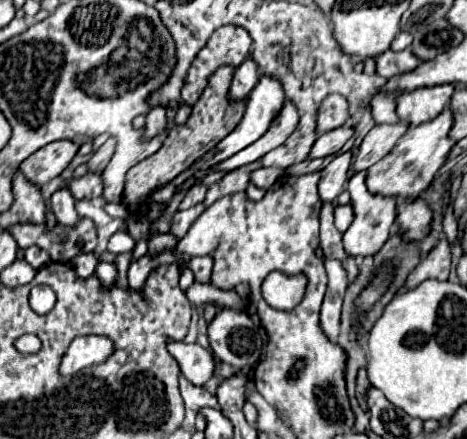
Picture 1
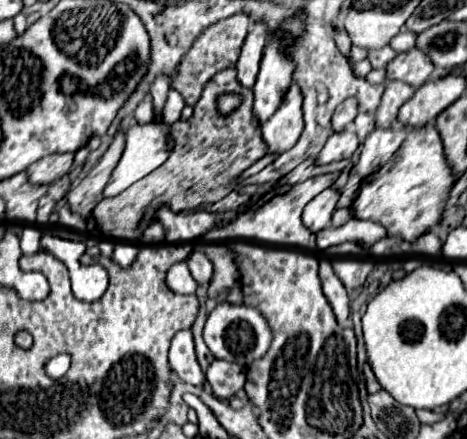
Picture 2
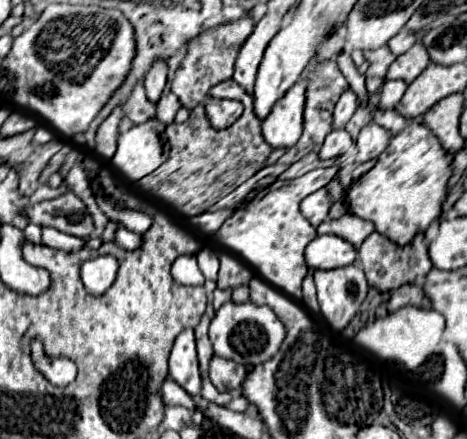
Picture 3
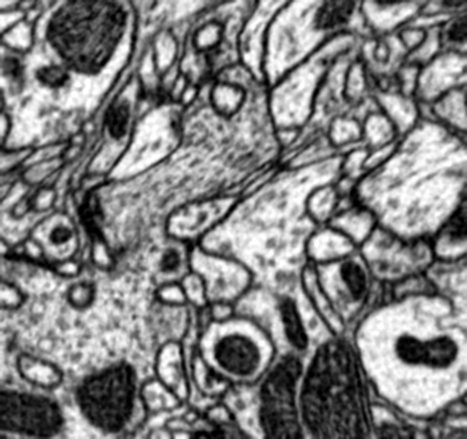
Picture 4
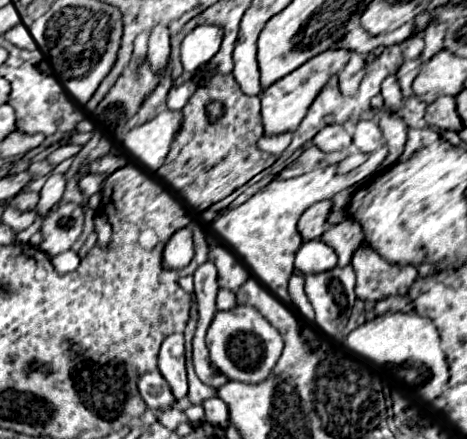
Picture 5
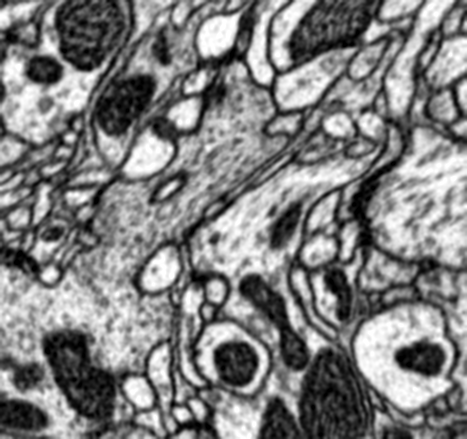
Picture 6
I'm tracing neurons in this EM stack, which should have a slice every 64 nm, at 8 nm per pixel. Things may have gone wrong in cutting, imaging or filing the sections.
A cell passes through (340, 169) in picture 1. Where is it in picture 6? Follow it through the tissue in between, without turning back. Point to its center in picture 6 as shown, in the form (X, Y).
(326, 211)

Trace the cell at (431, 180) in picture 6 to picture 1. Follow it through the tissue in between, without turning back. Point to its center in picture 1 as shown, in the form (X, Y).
(408, 171)

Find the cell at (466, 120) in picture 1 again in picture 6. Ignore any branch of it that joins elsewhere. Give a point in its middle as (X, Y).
(442, 107)

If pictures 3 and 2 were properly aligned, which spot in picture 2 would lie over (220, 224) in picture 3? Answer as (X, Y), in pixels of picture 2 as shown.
(226, 225)

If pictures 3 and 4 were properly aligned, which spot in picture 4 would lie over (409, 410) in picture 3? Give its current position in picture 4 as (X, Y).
(389, 435)

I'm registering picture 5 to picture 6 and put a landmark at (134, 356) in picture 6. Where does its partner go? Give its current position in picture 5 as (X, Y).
(140, 349)

